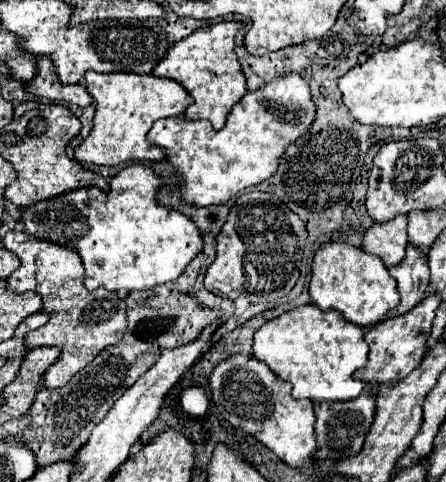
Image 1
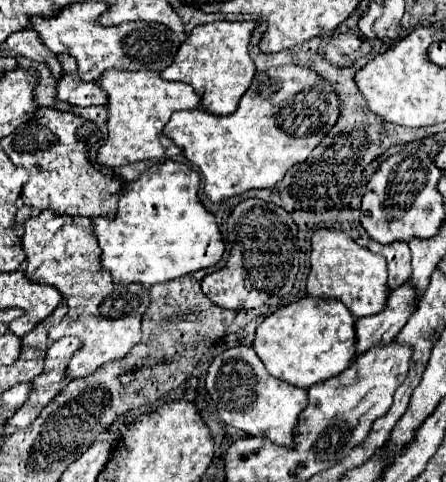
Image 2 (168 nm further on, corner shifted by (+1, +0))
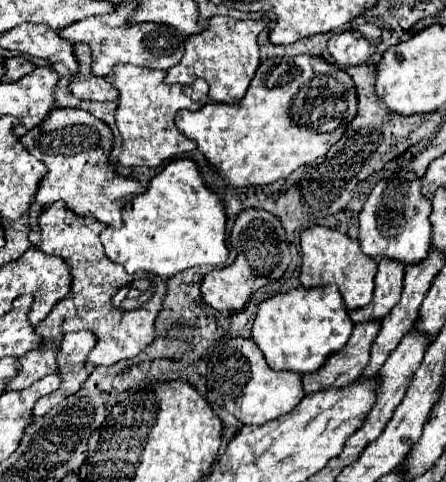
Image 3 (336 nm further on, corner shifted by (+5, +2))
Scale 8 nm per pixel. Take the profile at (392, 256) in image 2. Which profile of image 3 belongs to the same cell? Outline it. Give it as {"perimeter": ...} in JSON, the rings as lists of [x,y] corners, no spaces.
{"perimeter":[[[379,263],[373,301],[363,309],[349,311],[351,321],[355,325],[375,321],[375,319],[383,319],[383,317],[387,317],[391,313],[391,309],[397,305],[399,295],[401,295],[403,269],[405,267],[395,267],[395,263]]]}

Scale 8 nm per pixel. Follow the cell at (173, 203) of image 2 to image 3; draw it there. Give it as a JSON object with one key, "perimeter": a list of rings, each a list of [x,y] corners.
{"perimeter":[[[177,159],[171,161],[159,175],[151,179],[151,185],[145,193],[133,197],[133,203],[123,209],[125,225],[121,229],[107,227],[101,233],[101,243],[105,247],[107,257],[113,263],[123,263],[127,273],[149,271],[161,277],[171,277],[195,265],[223,265],[227,261],[227,245],[225,245],[225,207],[223,199],[217,191],[205,185],[197,163],[193,159]]]}

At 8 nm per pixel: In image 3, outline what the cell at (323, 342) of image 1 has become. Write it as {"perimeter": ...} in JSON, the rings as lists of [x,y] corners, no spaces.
{"perimeter":[[[323,285],[323,287],[313,287],[313,289],[297,287],[297,289],[289,289],[285,293],[267,297],[265,301],[261,301],[257,317],[253,321],[253,339],[259,345],[259,349],[263,351],[267,365],[277,371],[289,369],[299,375],[313,373],[315,369],[319,369],[327,361],[329,355],[339,351],[349,341],[351,331],[353,331],[353,323],[349,319],[345,303],[339,295],[339,289],[335,285]]]}

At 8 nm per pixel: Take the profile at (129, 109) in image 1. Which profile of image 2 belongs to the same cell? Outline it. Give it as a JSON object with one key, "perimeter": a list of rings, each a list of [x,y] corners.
{"perimeter":[[[105,71],[97,81],[107,93],[107,141],[97,151],[97,163],[119,167],[143,159],[173,159],[181,151],[163,137],[163,125],[175,111],[197,109],[199,95],[187,83],[163,81],[157,71]]]}

